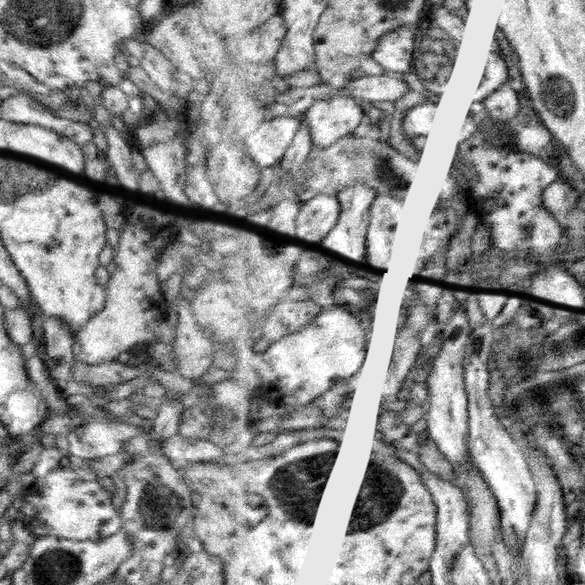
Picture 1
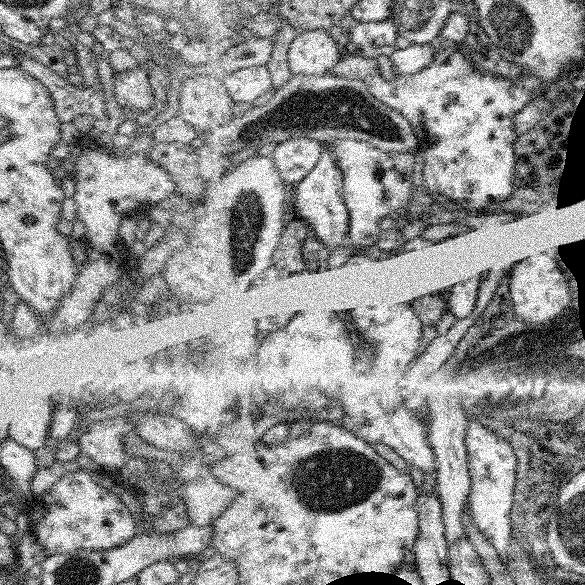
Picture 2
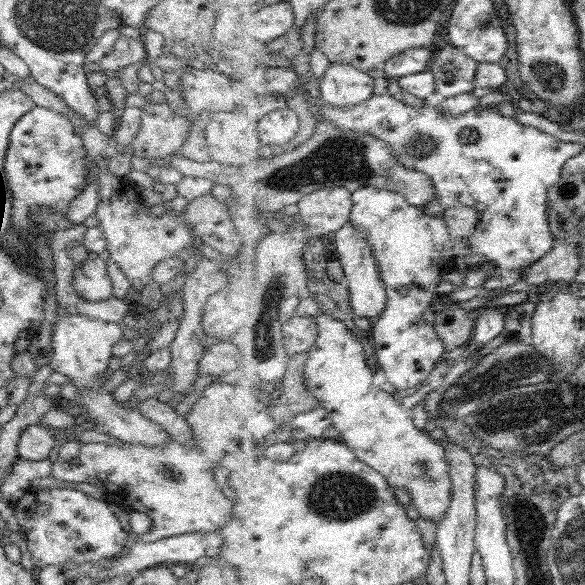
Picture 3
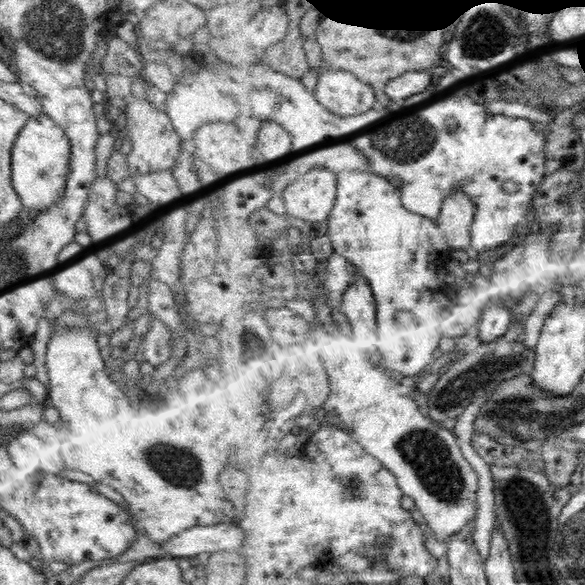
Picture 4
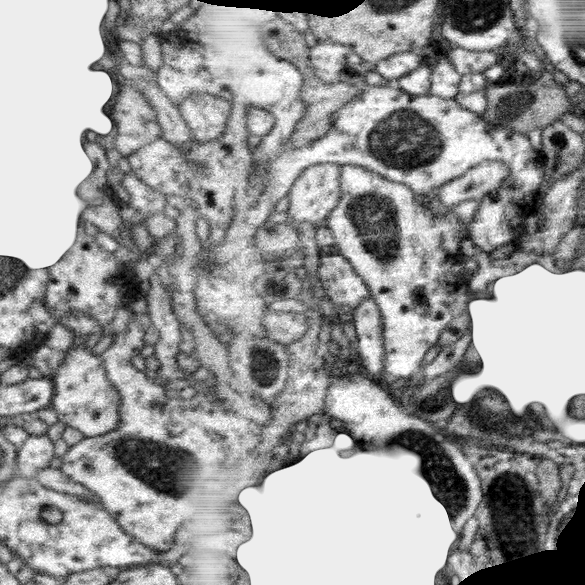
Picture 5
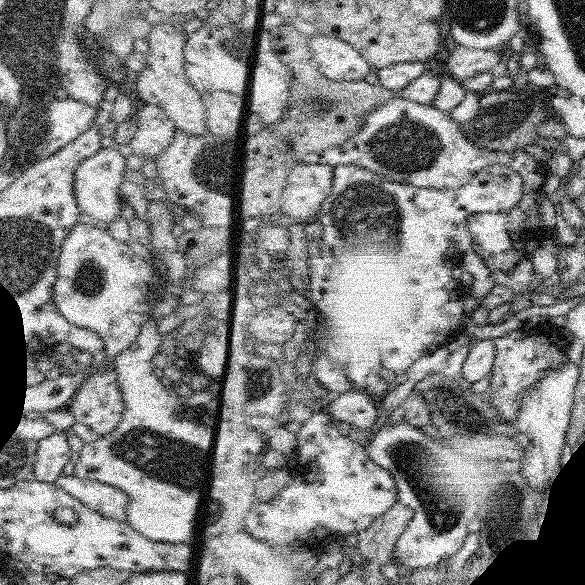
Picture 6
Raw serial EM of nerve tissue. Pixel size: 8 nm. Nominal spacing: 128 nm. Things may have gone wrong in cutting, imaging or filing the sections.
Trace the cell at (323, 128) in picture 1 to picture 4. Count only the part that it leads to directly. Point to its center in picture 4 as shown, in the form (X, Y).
(343, 93)

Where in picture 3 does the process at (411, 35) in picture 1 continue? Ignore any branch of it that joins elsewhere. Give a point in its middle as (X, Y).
(414, 61)

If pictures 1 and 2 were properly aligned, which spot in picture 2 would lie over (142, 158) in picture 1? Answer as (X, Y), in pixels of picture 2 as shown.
(119, 97)

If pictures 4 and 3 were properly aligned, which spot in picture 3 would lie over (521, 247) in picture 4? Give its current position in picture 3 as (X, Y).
(533, 252)

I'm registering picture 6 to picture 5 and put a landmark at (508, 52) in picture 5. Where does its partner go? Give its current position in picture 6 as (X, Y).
(509, 59)

